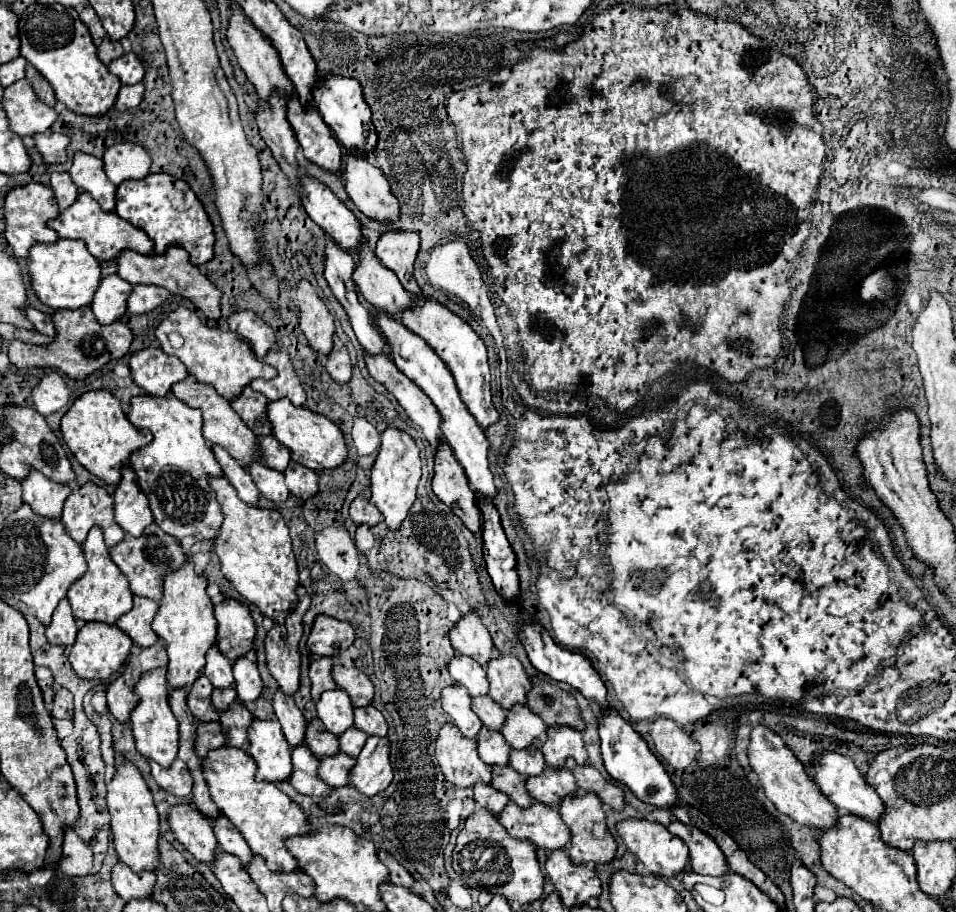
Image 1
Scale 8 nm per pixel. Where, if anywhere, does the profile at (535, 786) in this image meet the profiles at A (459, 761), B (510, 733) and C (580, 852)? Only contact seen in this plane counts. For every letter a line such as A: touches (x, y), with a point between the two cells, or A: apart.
A: apart
B: apart
C: touches (567, 797)

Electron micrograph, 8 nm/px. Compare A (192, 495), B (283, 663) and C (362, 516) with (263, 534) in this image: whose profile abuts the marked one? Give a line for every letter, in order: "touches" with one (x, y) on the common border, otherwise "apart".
A: touches (219, 503)
B: touches (292, 612)
C: apart

